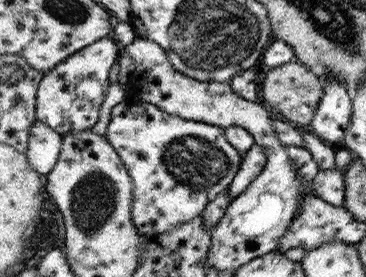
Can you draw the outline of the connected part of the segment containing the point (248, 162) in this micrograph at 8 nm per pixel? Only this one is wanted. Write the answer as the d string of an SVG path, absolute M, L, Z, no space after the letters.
M254 145L248 151L242 153L241 166L227 188L231 200L240 195L256 179L256 176L265 166L266 158L267 151L261 145Z

